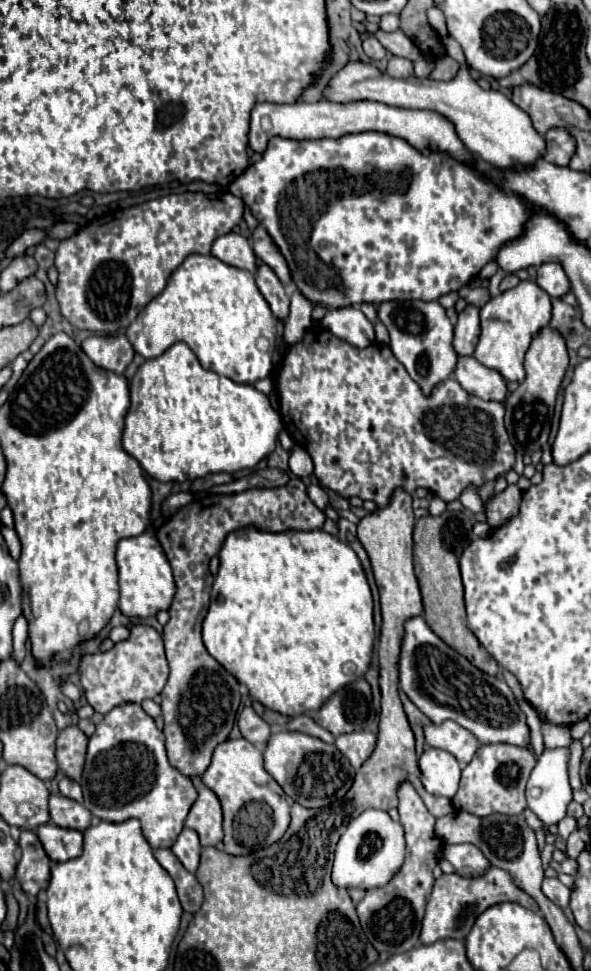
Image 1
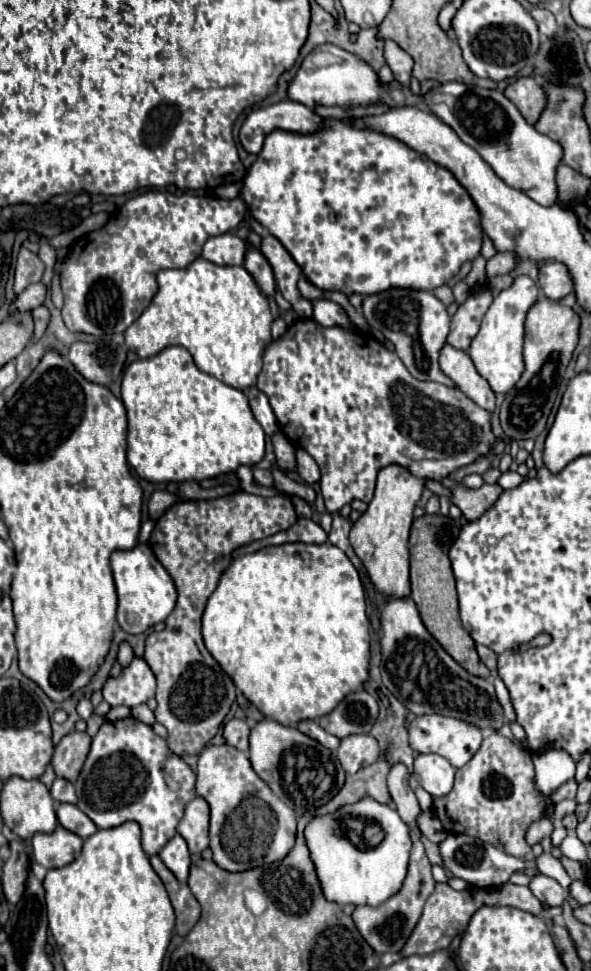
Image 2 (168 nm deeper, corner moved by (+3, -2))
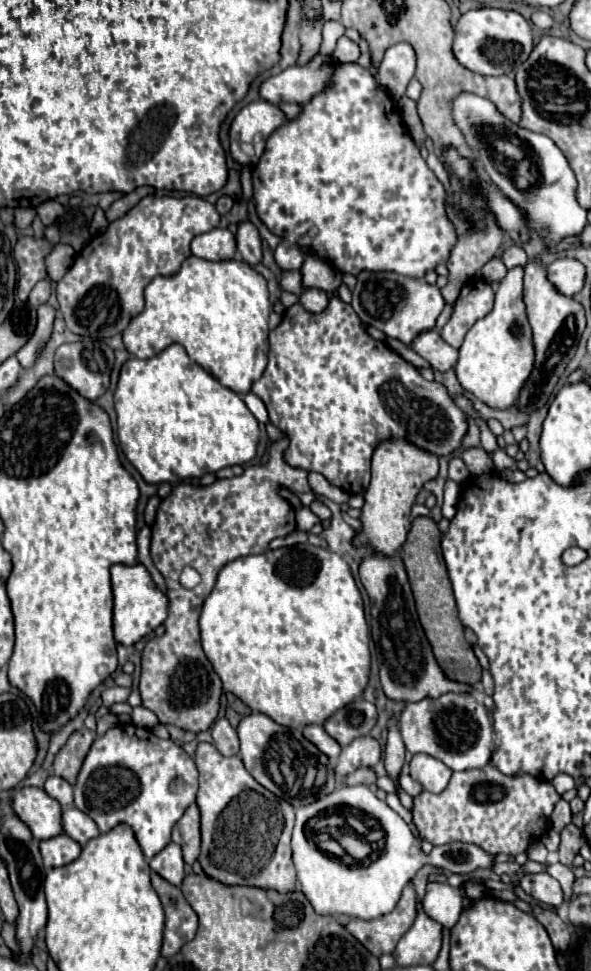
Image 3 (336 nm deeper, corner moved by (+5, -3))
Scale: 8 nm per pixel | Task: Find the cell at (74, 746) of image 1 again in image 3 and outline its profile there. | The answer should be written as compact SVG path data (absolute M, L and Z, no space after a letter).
M80 729L74 731L68 739L68 743L58 751L54 759L54 775L66 779L70 785L74 785L78 771L82 767L82 761L86 753L90 751L90 745L94 743L96 733L90 729Z

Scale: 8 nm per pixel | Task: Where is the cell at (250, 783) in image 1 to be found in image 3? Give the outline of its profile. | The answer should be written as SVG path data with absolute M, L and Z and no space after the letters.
M198 743L194 761L200 771L196 803L202 815L202 851L198 863L204 873L224 885L292 893L296 889L296 871L290 851L294 807L264 789L244 769L240 757L224 757L210 743Z

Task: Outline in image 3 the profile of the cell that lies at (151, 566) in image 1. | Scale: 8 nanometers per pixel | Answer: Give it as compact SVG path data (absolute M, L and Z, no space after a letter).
M142 563L134 567L112 565L110 573L112 573L112 593L114 593L114 639L122 645L134 645L164 623L168 613L168 599L154 585L148 569Z

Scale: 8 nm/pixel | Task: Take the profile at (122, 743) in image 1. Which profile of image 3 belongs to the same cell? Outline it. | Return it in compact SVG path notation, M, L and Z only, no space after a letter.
M116 725L108 729L102 737L96 737L90 753L84 759L78 781L74 785L74 805L96 821L102 833L108 833L118 823L132 827L142 853L146 859L152 859L170 843L170 833L174 823L184 815L186 807L194 803L198 791L198 769L194 759L178 747L174 741L156 739L150 731L138 729L134 725Z

